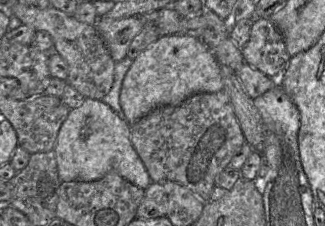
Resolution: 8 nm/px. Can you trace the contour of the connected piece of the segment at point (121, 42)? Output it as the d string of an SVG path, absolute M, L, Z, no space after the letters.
M100 17L95 27L112 59L117 63L127 57L128 48L135 36L143 29L143 23L139 17L122 19Z

